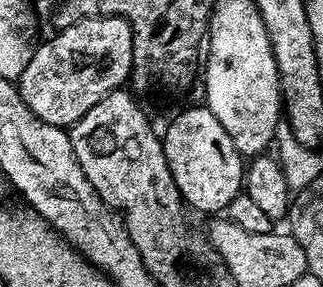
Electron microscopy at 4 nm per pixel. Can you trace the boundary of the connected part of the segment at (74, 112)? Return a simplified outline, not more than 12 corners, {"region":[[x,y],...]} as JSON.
{"region":[[120,17],[39,43],[17,80],[47,125],[70,127],[133,73]]}

